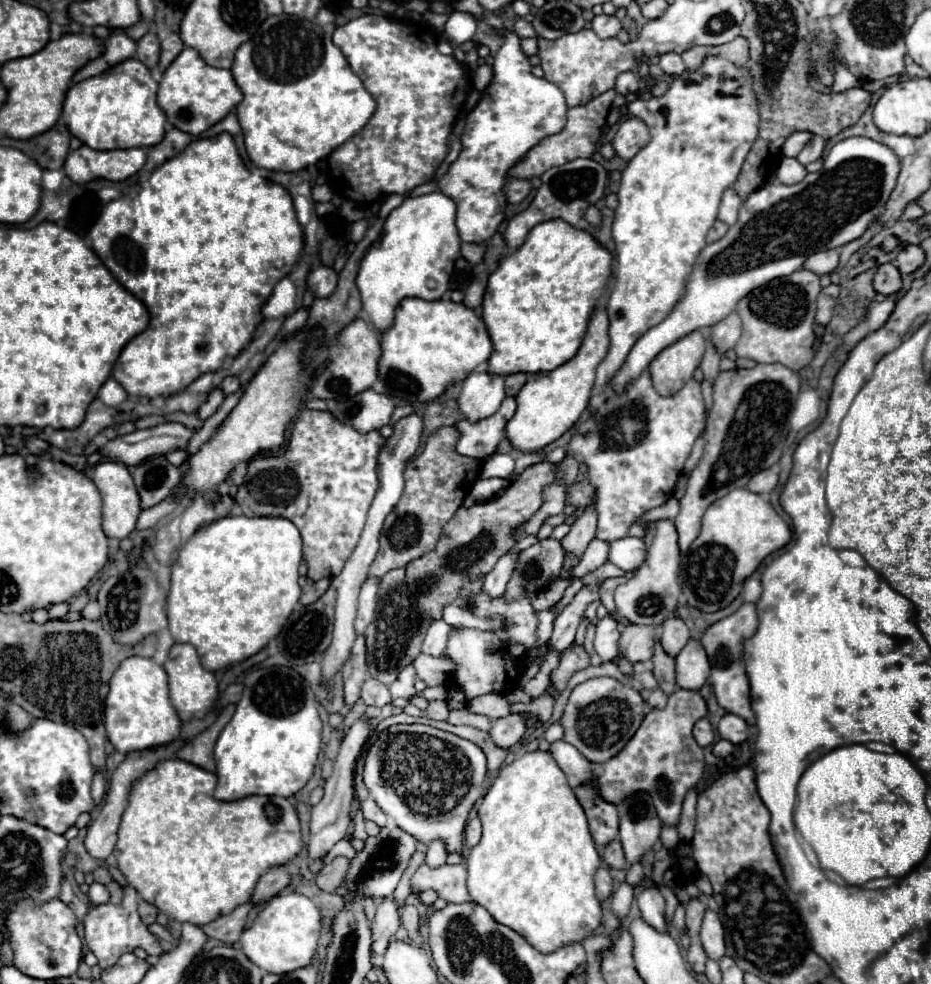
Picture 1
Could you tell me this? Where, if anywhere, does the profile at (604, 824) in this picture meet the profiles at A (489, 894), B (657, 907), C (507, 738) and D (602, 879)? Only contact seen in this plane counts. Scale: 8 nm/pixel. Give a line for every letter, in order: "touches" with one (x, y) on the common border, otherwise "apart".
A: touches (586, 819)
B: apart
C: apart
D: apart

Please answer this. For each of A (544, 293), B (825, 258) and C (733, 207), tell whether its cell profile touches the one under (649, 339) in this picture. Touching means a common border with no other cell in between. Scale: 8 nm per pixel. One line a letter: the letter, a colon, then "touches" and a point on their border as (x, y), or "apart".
A: apart
B: touches (817, 251)
C: touches (737, 215)

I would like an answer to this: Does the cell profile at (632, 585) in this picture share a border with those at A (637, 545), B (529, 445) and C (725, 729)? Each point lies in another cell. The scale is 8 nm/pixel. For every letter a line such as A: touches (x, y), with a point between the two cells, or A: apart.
A: touches (645, 554)
B: apart
C: apart

